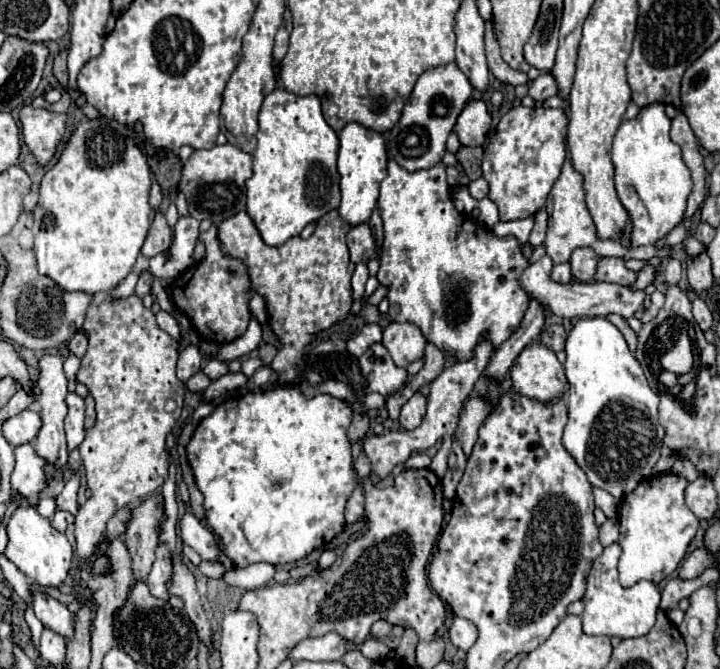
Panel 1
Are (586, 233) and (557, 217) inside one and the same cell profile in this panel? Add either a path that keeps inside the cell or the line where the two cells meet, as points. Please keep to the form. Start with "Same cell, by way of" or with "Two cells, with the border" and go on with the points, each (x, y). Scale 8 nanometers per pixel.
Same cell, by way of (573, 225)

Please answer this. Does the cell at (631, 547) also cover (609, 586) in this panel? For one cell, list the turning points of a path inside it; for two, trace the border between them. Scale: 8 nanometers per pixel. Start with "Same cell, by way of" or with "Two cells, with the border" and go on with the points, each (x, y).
Two cells, with the border (617, 543), (622, 547), (622, 555), (619, 557), (618, 566), (620, 584), (623, 587), (630, 587), (634, 586), (636, 582), (649, 580), (656, 585)

